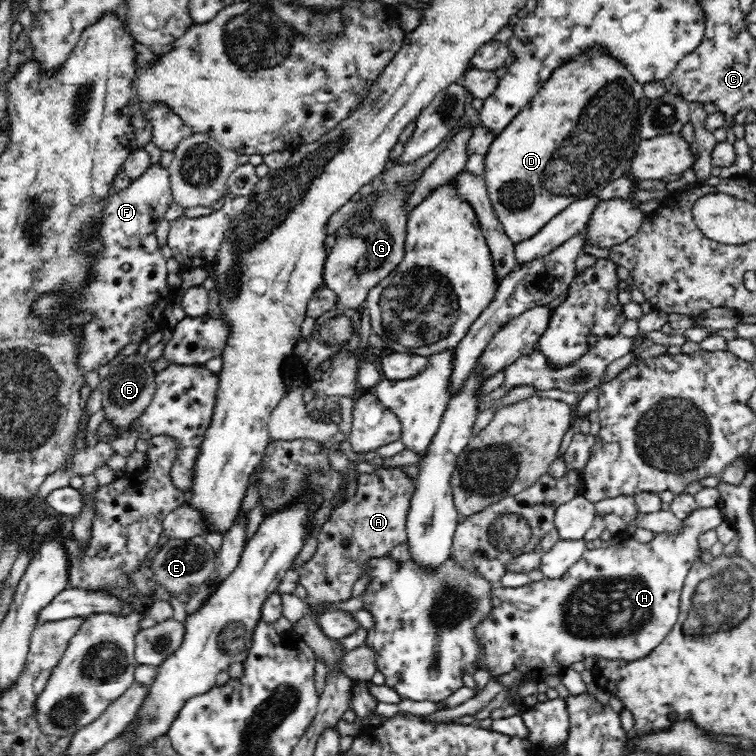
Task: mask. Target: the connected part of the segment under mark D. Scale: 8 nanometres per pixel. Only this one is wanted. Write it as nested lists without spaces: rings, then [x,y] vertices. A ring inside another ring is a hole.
[[[594,48],[586,50],[580,56],[572,58],[570,62],[564,62],[560,68],[552,72],[550,78],[543,84],[543,87],[530,99],[530,102],[510,121],[506,128],[503,128],[497,137],[492,141],[485,154],[483,179],[486,181],[490,201],[496,217],[500,220],[505,234],[518,244],[528,238],[532,238],[552,219],[563,212],[572,202],[584,200],[596,196],[612,180],[618,180],[624,176],[630,168],[630,160],[634,158],[638,142],[634,140],[636,128],[638,128],[638,100],[643,97],[640,83],[633,77],[633,74],[625,68],[619,60],[609,56],[605,48]]]

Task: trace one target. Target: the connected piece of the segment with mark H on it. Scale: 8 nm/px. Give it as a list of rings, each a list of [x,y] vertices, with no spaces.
[[[699,507],[683,520],[677,533],[655,533],[646,543],[629,538],[616,544],[610,539],[603,546],[584,551],[582,558],[562,576],[544,577],[518,588],[494,586],[492,612],[473,629],[480,651],[478,669],[490,671],[491,679],[509,690],[504,706],[514,704],[513,697],[526,682],[543,682],[548,676],[560,675],[570,664],[590,656],[631,661],[653,651],[676,624],[685,578],[702,552],[698,546],[699,536],[720,526],[722,521],[720,507]]]

